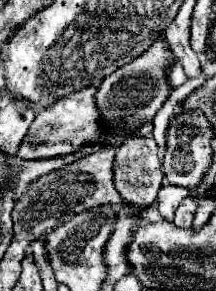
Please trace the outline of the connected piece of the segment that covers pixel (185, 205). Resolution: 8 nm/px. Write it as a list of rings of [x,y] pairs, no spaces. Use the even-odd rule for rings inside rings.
[[[191,190],[189,192],[189,196],[181,202],[181,206],[175,210],[175,224],[179,226],[179,228],[189,228],[191,226],[191,222],[193,222],[193,216],[195,216],[195,210],[197,210],[197,192],[195,190]],[[195,198],[195,200],[193,200]]]

